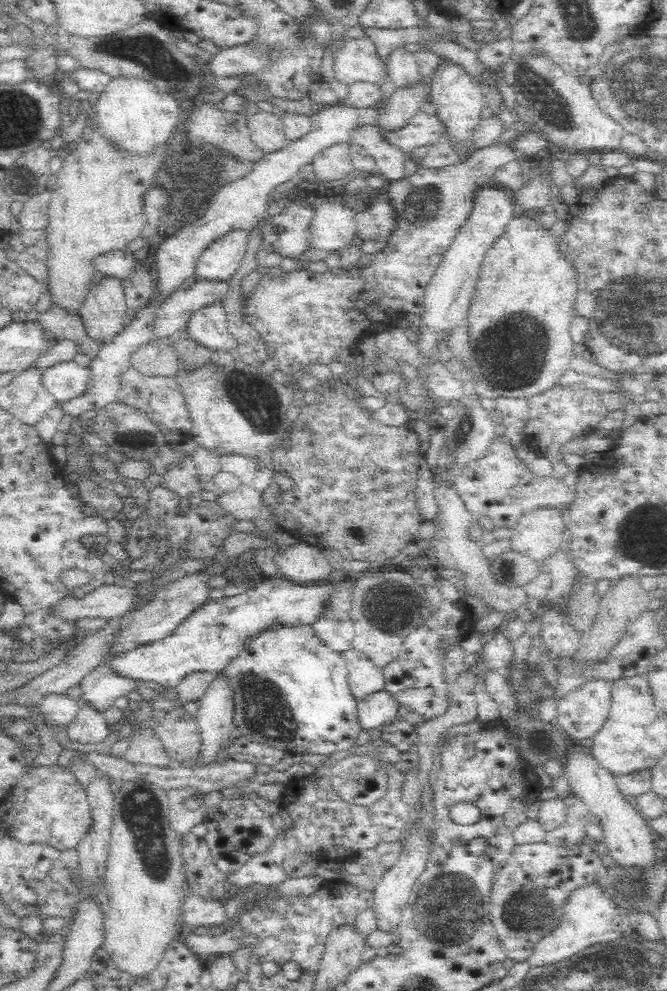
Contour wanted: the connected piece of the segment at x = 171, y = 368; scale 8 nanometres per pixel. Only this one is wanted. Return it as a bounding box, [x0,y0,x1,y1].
[129,340,179,376]

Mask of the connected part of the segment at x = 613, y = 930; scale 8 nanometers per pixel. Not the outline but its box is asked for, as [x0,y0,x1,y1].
[525,883,623,967]

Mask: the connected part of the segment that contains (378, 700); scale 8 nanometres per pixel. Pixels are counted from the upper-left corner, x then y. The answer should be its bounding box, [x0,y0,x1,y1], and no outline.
[357,690,400,736]

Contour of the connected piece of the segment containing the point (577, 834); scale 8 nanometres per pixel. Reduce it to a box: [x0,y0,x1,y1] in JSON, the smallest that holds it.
[542,794,591,847]

